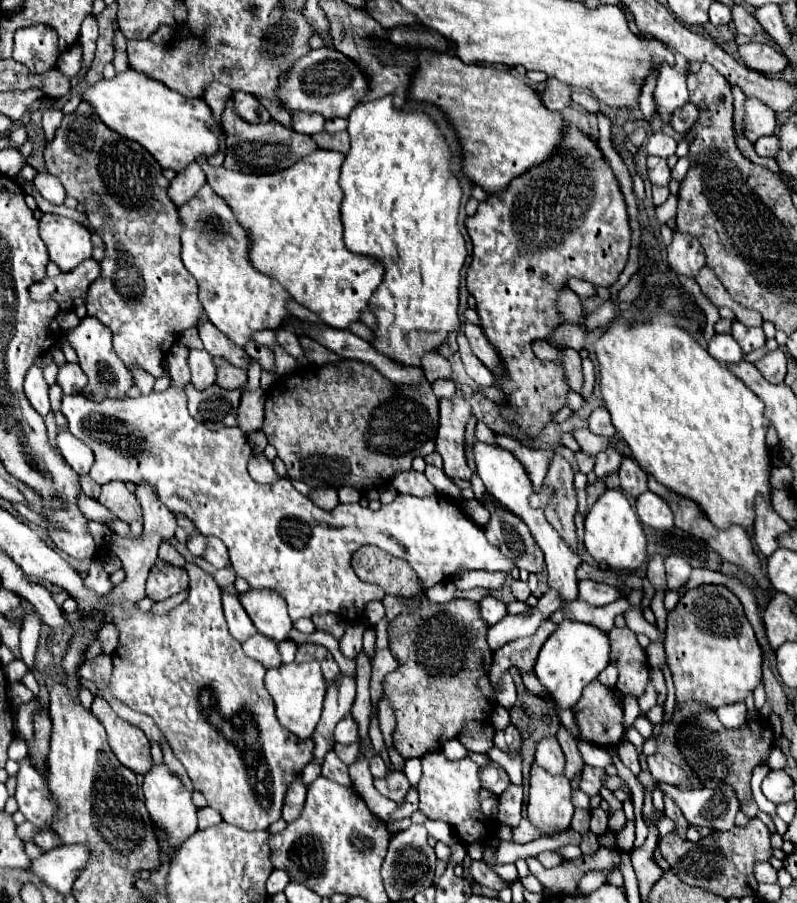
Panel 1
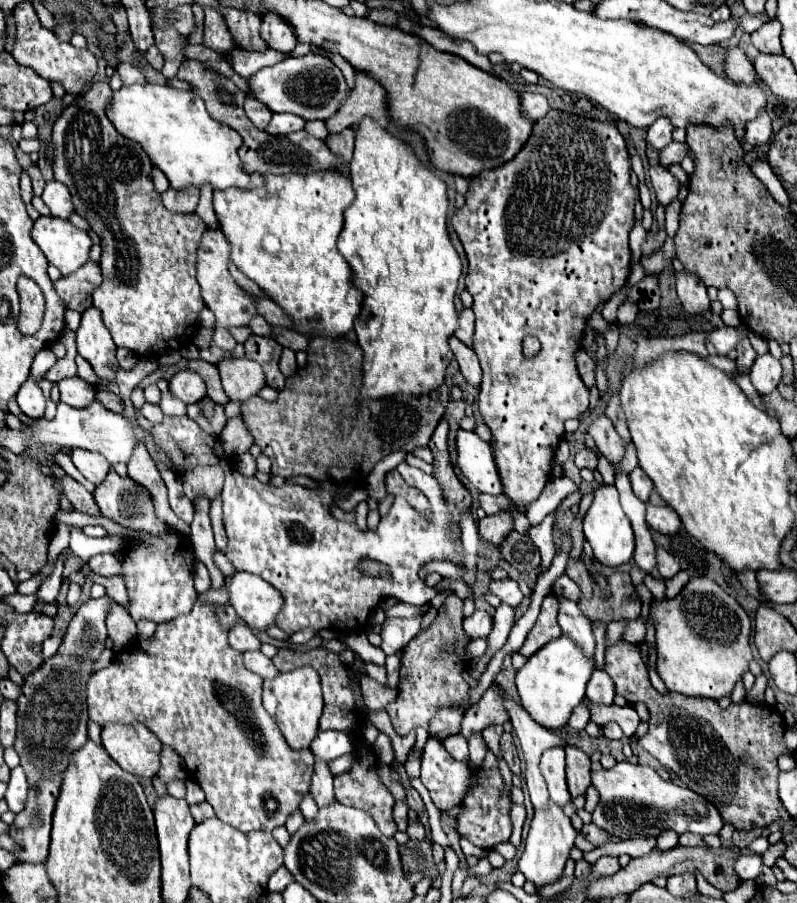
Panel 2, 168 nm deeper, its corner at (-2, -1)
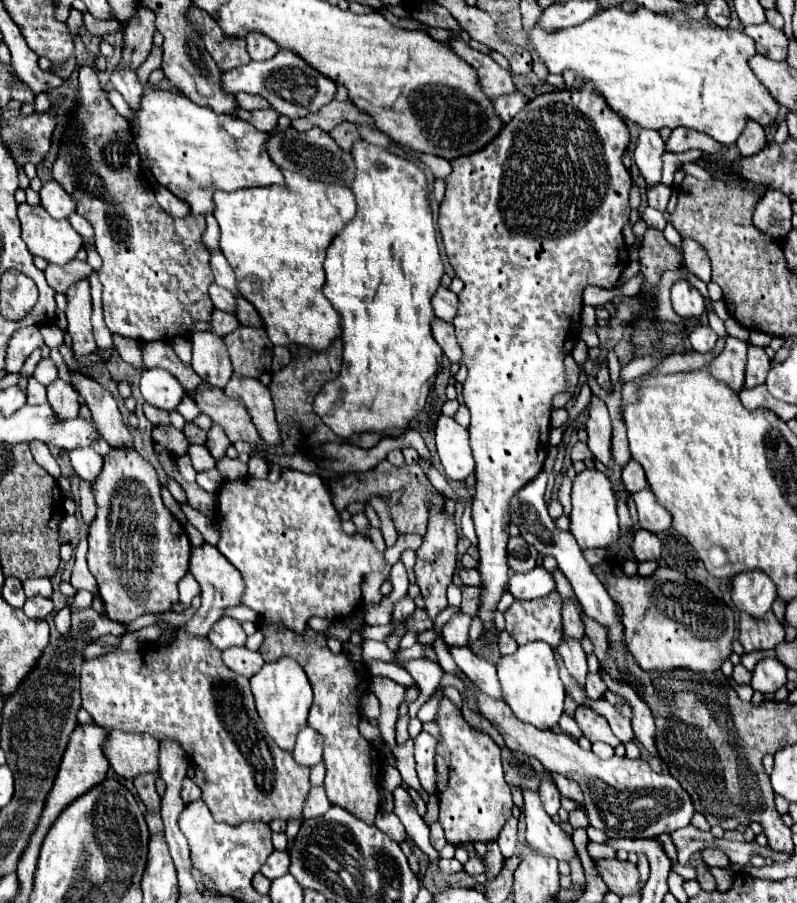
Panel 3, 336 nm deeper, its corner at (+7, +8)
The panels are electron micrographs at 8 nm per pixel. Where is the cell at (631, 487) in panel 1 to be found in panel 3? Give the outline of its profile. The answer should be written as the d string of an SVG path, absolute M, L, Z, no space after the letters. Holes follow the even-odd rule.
M630 459L628 465L622 469L622 481L624 481L624 485L626 485L626 489L628 489L630 495L636 493L636 491L642 491L644 487L648 487L644 469L634 459Z

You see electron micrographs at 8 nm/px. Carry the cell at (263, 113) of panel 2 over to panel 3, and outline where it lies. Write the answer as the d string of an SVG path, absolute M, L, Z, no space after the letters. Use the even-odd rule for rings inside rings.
M238 93L236 101L242 109L254 111L254 109L270 109L270 103L266 103L266 99L258 97L258 95L248 95L248 93Z

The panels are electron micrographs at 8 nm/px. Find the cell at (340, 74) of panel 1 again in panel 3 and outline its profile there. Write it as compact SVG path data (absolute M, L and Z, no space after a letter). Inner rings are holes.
M278 51L268 61L262 63L252 61L250 65L242 65L232 71L226 71L222 73L220 85L222 91L228 95L238 95L238 93L260 95L280 115L286 115L290 119L298 119L318 111L322 105L328 105L336 95L336 85L324 75L318 75L318 71L314 71L310 65L302 63L302 59L298 59L298 55L292 55L292 51Z

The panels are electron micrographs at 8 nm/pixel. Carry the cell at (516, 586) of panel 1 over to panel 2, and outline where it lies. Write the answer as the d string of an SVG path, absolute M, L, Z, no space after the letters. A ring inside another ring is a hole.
M503 580L503 582L491 582L489 584L489 590L495 594L495 596L499 596L501 598L501 602L505 602L505 604L509 604L509 606L513 606L513 608L517 608L519 604L521 604L521 600L523 600L523 592L519 590L519 586L517 586L517 582L515 580Z

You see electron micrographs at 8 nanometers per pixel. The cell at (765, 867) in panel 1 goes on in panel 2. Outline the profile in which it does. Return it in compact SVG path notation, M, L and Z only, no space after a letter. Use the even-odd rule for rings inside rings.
M757 854L741 856L735 864L735 872L739 872L739 878L743 880L757 880L761 868L763 868L763 860Z

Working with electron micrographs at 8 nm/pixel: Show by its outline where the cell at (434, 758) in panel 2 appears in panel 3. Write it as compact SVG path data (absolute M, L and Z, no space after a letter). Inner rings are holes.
M426 731L414 739L414 759L416 759L416 773L426 793L434 793L436 779L434 779L434 755L436 755L436 739Z

